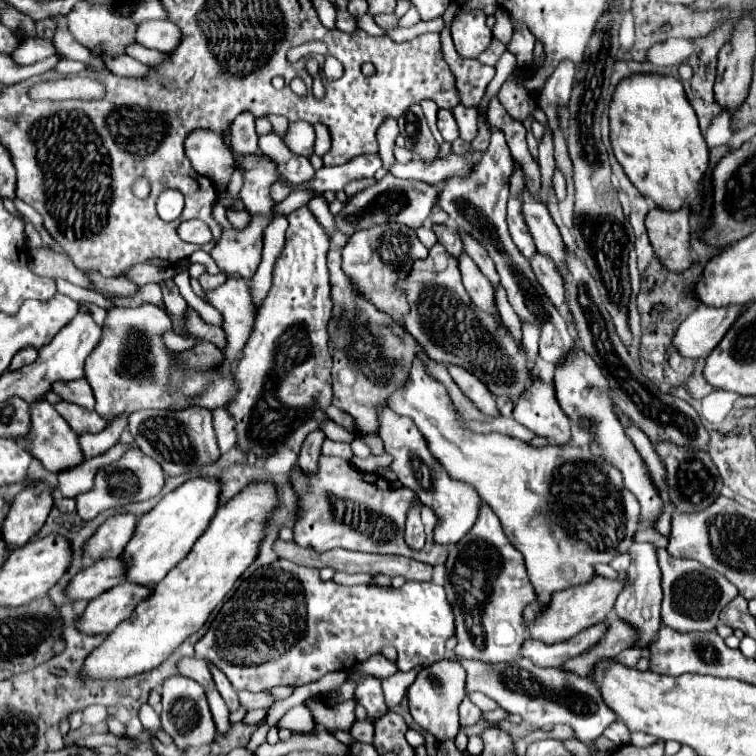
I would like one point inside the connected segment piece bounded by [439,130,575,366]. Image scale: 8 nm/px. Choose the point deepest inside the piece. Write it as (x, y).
(476, 205)

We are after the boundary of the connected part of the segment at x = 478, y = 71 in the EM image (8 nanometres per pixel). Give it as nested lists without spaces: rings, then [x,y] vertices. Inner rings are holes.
[[[443,28],[441,42],[443,42],[445,60],[451,66],[453,74],[457,76],[457,90],[461,94],[461,104],[463,106],[479,106],[481,98],[485,96],[487,84],[495,76],[495,68],[493,66],[485,66],[479,60],[461,58],[457,54],[457,50],[453,48],[449,28]]]

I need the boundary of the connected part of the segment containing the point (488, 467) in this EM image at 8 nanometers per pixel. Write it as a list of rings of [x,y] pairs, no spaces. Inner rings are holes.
[[[417,358],[407,386],[399,388],[389,398],[389,408],[401,416],[409,416],[417,428],[425,434],[431,454],[449,470],[455,480],[463,480],[471,484],[483,502],[487,502],[493,512],[499,516],[503,530],[511,544],[523,554],[527,564],[529,580],[537,594],[539,610],[545,610],[549,604],[549,596],[555,590],[565,590],[589,580],[595,574],[595,564],[613,560],[617,554],[625,554],[633,544],[633,536],[637,532],[639,502],[625,490],[621,482],[621,472],[613,470],[613,466],[605,466],[601,456],[593,452],[589,446],[575,444],[547,444],[543,448],[535,448],[527,442],[521,442],[503,434],[473,434],[459,420],[459,414],[453,410],[453,402],[441,382],[431,378]]]

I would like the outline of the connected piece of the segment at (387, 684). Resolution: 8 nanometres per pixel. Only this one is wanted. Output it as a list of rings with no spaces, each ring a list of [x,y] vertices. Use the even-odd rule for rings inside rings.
[[[413,668],[413,670],[409,670],[409,672],[397,672],[397,674],[393,674],[391,678],[385,678],[385,680],[383,680],[385,704],[387,704],[389,708],[397,706],[397,704],[403,700],[405,690],[411,686],[411,682],[415,680],[415,676],[417,676],[419,670],[421,670],[421,668]]]

